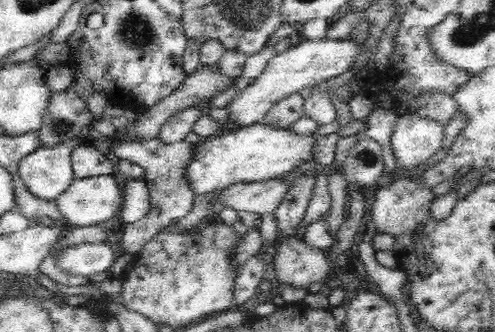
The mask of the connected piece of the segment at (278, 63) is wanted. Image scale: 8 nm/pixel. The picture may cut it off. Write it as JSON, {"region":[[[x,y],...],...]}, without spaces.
{"region":[[[298,38],[289,48],[279,52],[269,59],[263,72],[256,77],[248,87],[244,88],[227,105],[230,112],[228,125],[250,126],[254,123],[262,123],[266,113],[274,106],[274,103],[284,100],[290,94],[296,94],[302,88],[312,88],[320,84],[320,80],[338,76],[348,70],[348,66],[354,62],[354,58],[362,52],[358,44],[350,40],[322,39],[308,40]]]}

